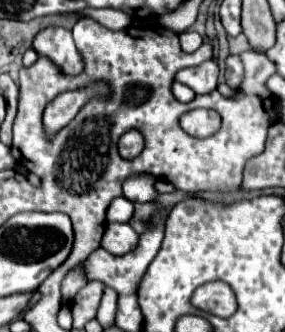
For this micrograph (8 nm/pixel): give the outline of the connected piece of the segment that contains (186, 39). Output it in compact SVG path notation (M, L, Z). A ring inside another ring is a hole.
M184 31L178 37L180 37L180 47L186 53L192 53L192 51L196 51L202 45L202 37L196 31Z

